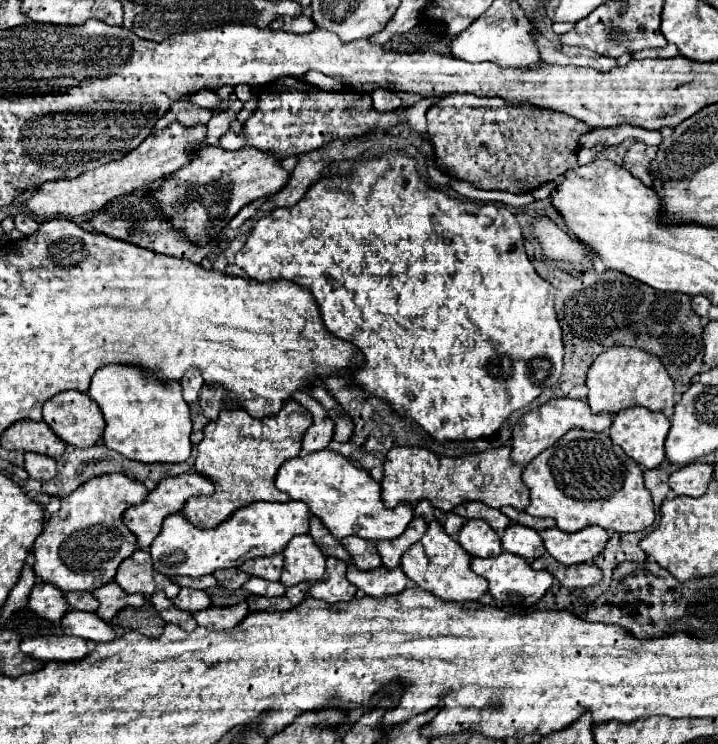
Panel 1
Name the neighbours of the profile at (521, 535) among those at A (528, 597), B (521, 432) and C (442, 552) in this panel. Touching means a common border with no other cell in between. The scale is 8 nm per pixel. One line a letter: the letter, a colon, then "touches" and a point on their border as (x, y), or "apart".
A: touches (517, 555)
B: apart
C: apart

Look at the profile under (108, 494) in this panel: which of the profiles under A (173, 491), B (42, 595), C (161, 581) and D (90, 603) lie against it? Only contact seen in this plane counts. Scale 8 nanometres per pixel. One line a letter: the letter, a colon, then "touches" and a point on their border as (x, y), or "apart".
A: touches (126, 525)
B: touches (52, 585)
C: touches (123, 561)
D: touches (79, 591)

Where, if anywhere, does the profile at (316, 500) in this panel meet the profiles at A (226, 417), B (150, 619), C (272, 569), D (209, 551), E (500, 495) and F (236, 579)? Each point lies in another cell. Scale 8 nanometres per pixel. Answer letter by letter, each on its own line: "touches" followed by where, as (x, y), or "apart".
A: touches (276, 474)
B: apart
C: apart
D: touches (304, 503)
E: touches (395, 505)
F: apart

